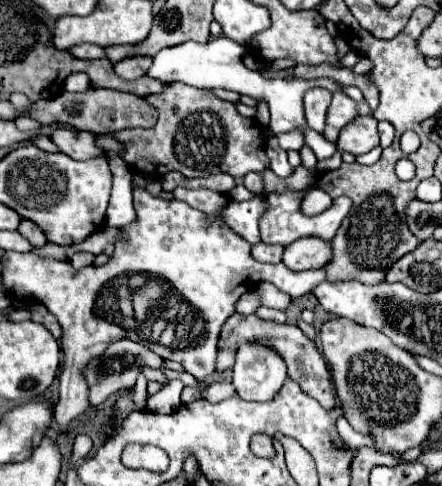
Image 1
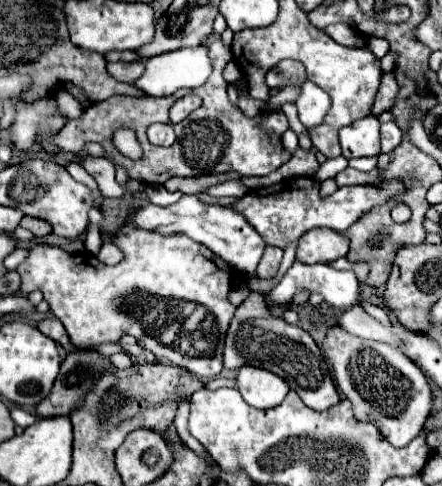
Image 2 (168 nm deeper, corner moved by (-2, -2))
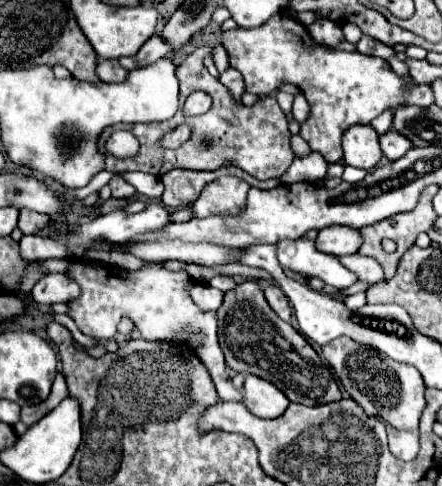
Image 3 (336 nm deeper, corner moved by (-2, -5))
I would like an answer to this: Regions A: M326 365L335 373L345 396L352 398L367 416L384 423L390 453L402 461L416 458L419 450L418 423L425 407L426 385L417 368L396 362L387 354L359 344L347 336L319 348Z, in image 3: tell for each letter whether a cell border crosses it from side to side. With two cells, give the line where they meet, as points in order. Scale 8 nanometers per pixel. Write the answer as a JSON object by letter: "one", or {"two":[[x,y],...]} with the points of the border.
{"A":"one"}

